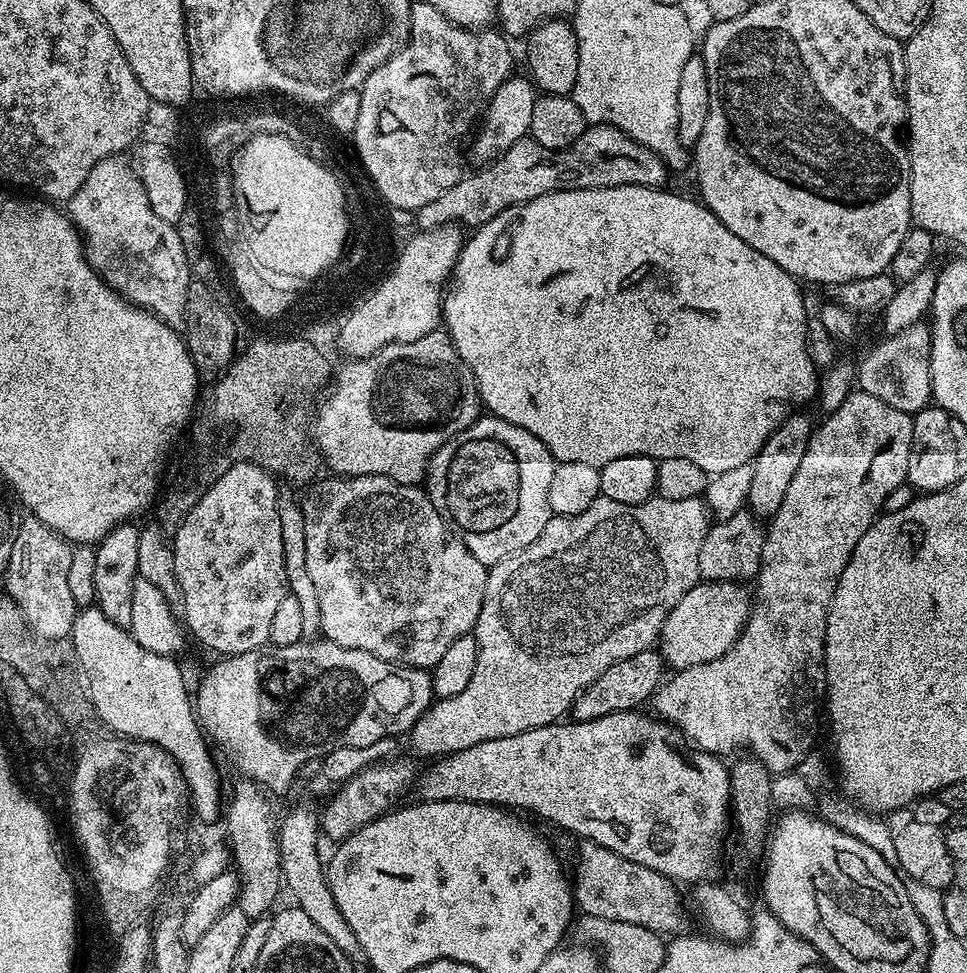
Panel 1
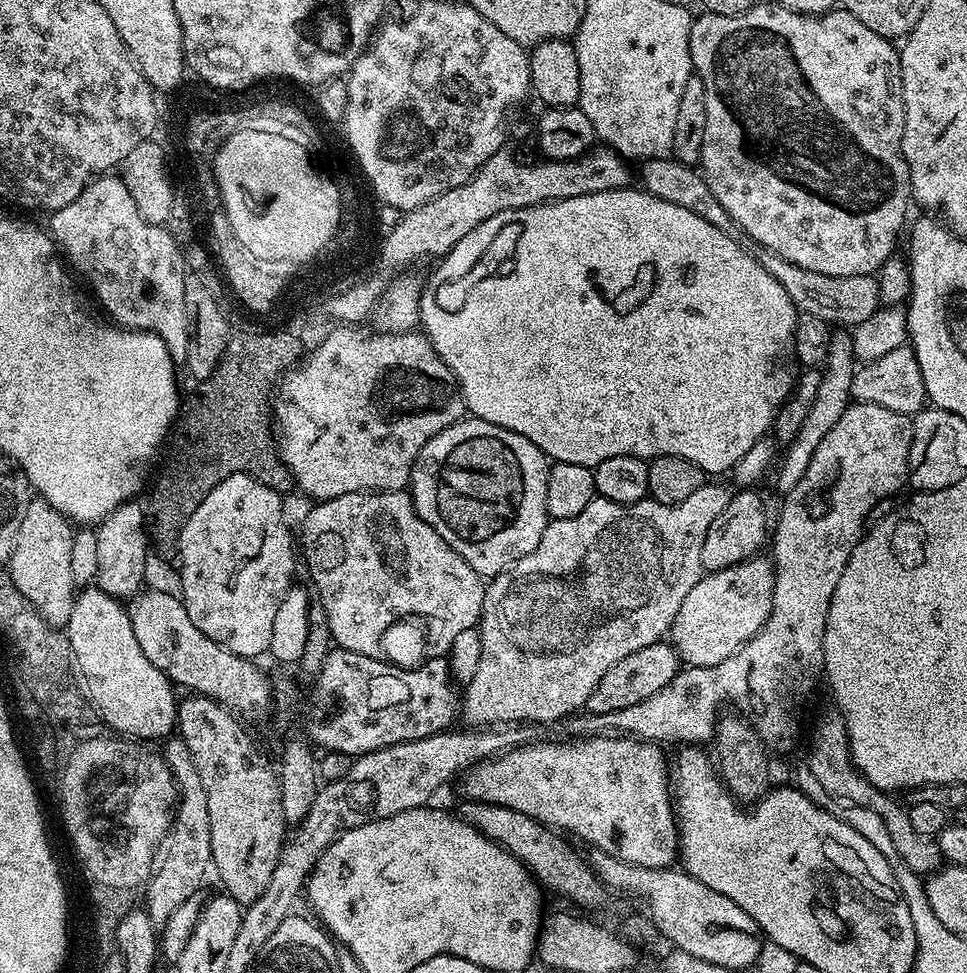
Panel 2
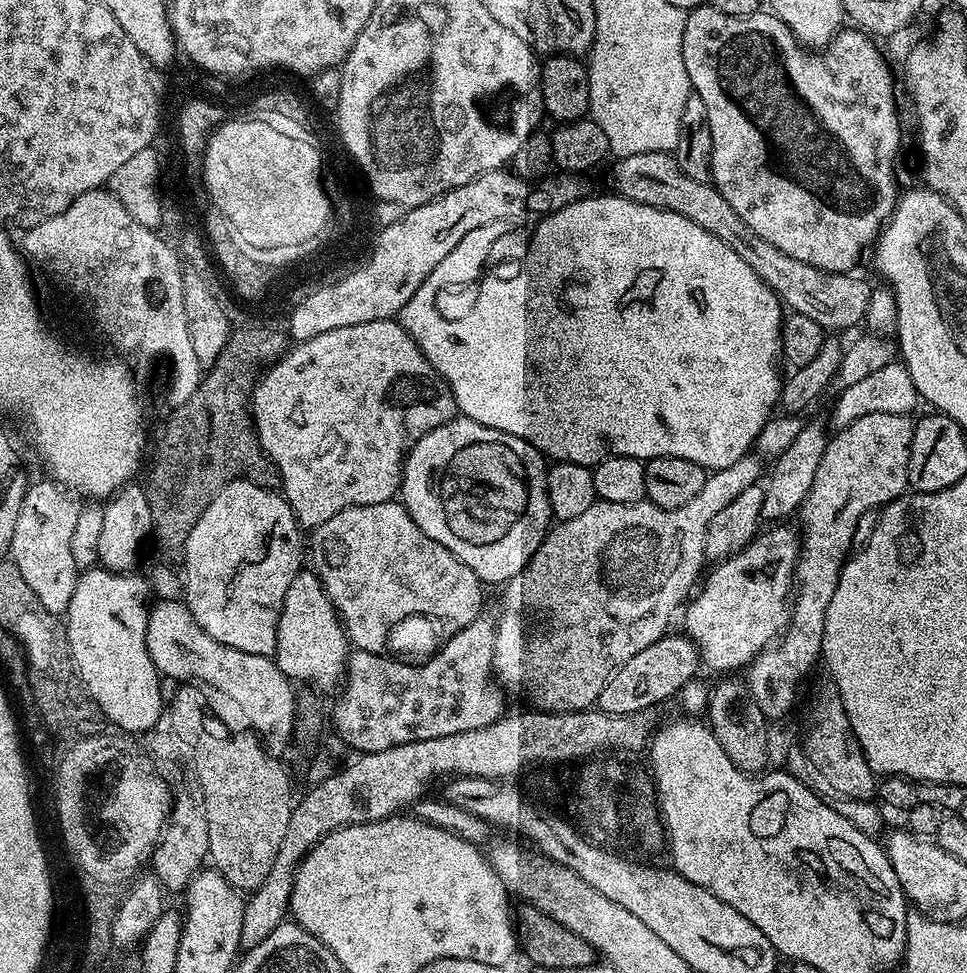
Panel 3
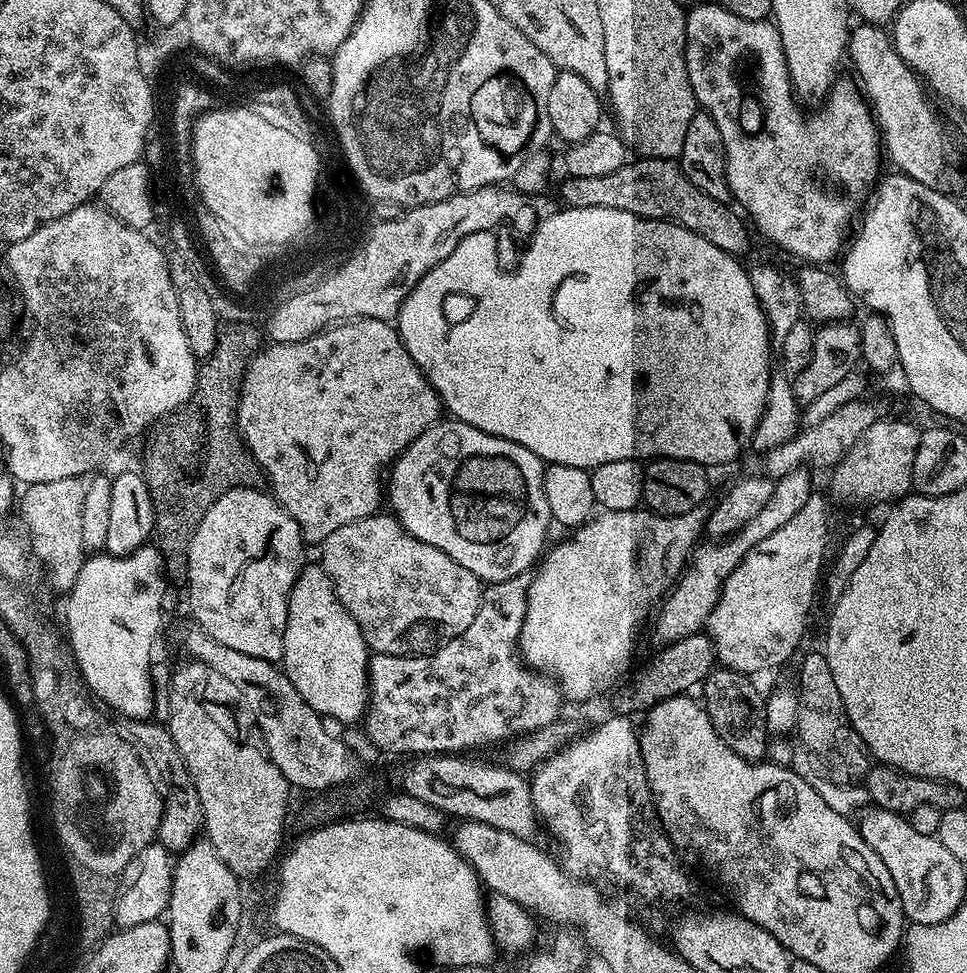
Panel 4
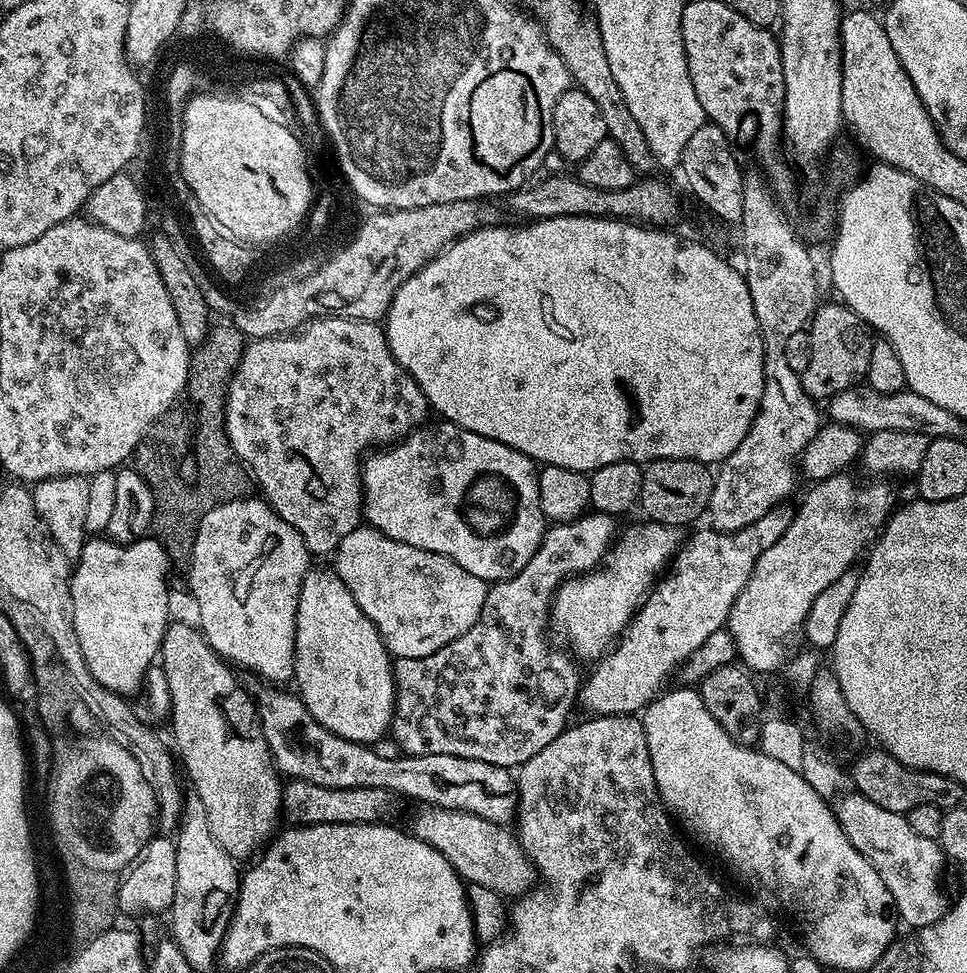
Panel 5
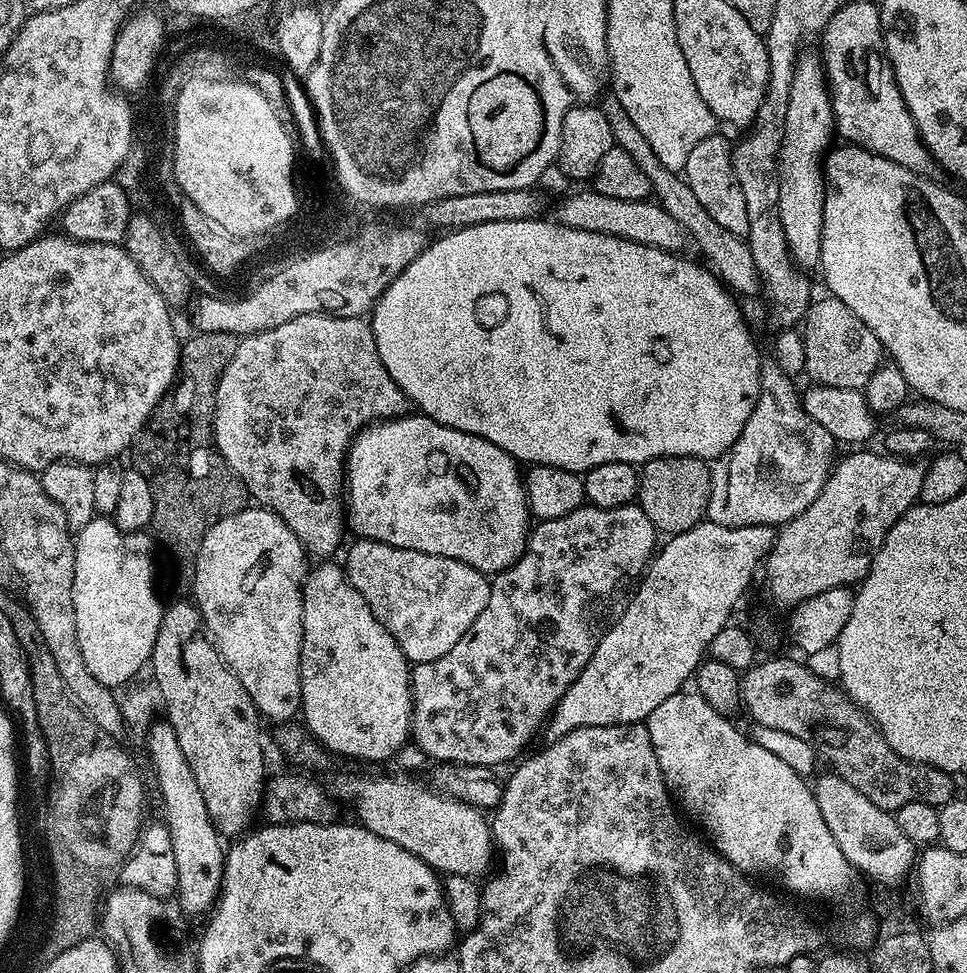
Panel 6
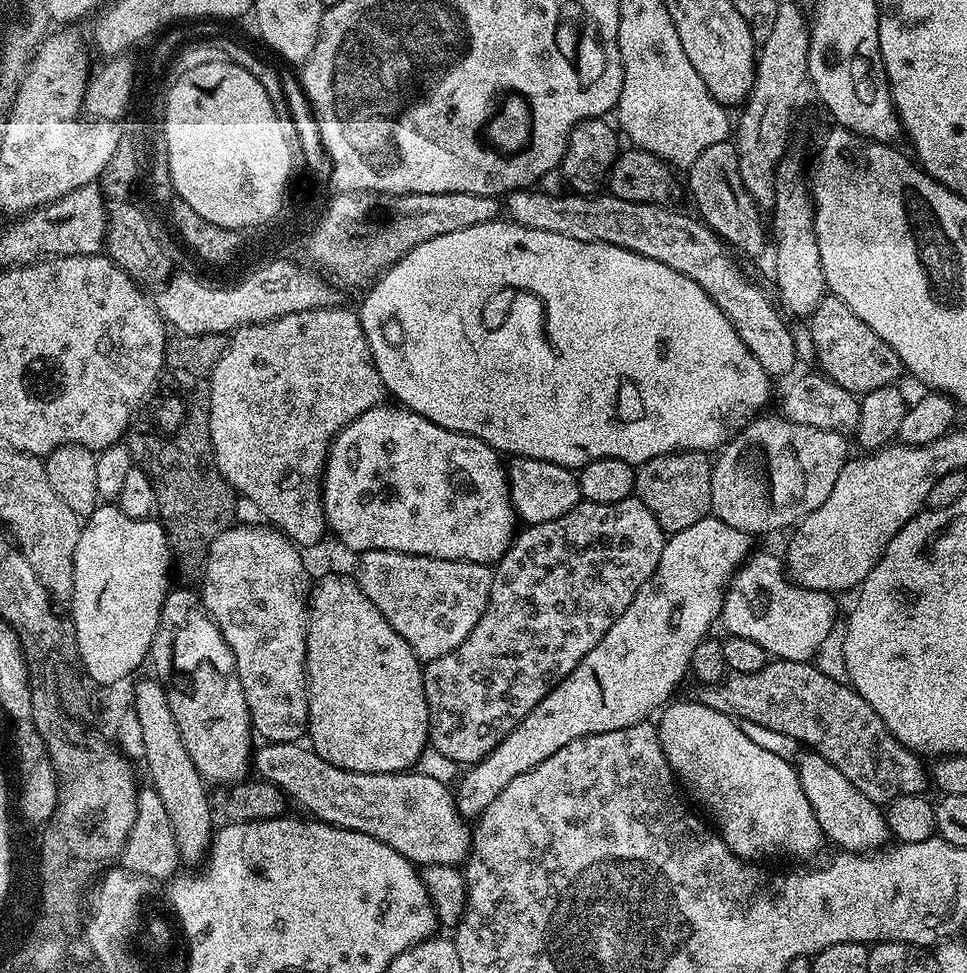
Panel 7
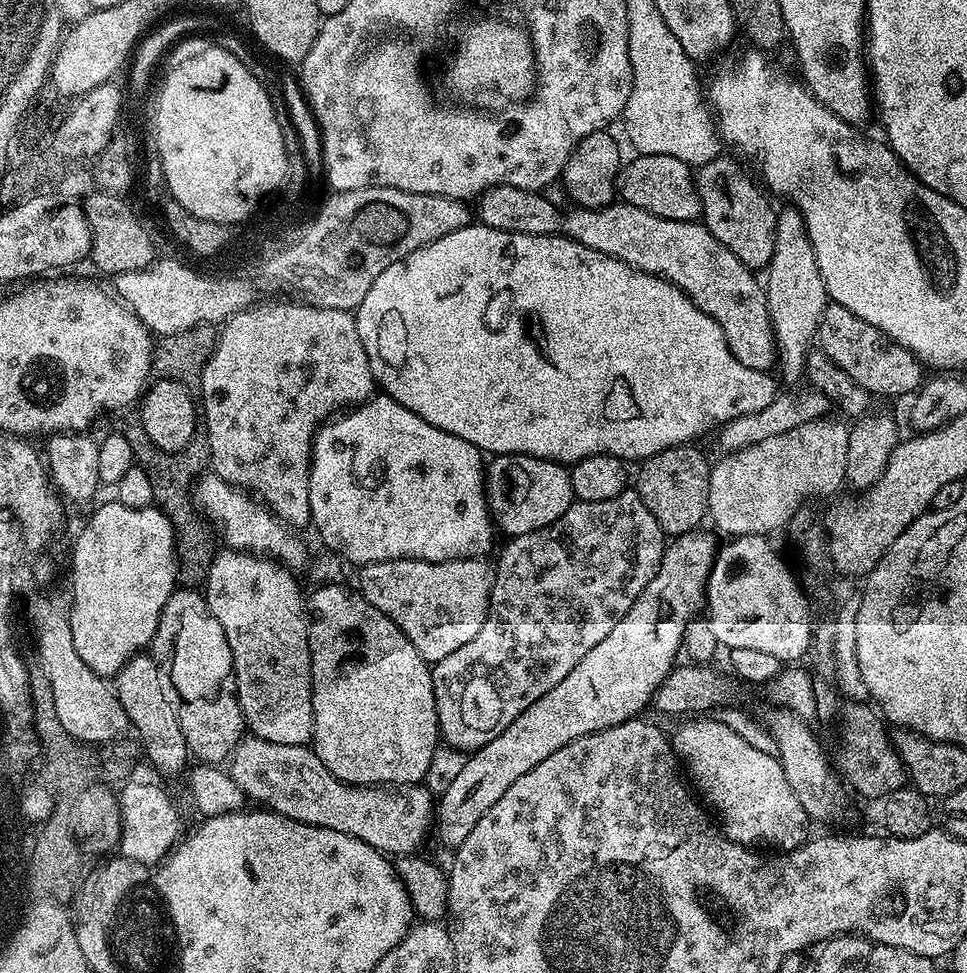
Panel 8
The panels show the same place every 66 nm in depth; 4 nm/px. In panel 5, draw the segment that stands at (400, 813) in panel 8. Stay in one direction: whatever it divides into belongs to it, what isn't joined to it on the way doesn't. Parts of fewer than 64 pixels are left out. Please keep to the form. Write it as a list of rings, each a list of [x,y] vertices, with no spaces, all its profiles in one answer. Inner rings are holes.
[[[424,806],[419,811],[420,813],[412,820],[411,831],[419,840],[425,840],[434,850],[438,850],[438,854],[442,854],[446,858],[446,862],[450,862],[450,866],[454,866],[454,870],[461,880],[468,884],[486,886],[486,890],[499,892],[504,898],[523,896],[529,888],[537,883],[537,869],[532,867],[528,855],[520,849],[519,841],[505,825],[486,822],[486,818],[478,818],[478,814],[466,814],[462,810]]]

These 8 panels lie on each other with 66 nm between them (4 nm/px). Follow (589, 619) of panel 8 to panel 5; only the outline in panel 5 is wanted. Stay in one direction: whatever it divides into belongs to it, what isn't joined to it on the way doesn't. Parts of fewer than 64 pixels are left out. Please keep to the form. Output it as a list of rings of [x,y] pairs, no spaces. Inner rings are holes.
[[[597,511],[576,520],[553,523],[545,531],[534,558],[509,580],[495,581],[489,587],[482,614],[466,634],[426,658],[397,659],[393,663],[396,711],[392,713],[390,736],[403,755],[454,754],[516,770],[534,758],[538,750],[546,750],[569,727],[568,715],[578,704],[582,672],[576,669],[577,661],[563,647],[555,648],[544,637],[544,631],[550,628],[550,605],[556,589],[565,580],[601,567],[618,535],[616,524],[617,517]]]

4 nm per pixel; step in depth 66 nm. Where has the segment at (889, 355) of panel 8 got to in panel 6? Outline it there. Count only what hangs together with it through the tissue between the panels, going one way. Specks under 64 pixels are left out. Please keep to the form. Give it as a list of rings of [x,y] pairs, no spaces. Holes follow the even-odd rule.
[[[831,294],[825,297],[825,300],[817,299],[809,304],[808,313],[802,321],[806,350],[804,372],[812,384],[863,390],[870,374],[874,374],[885,359],[884,346],[878,342],[874,330],[870,330],[862,318],[855,316],[846,302],[837,300]]]

